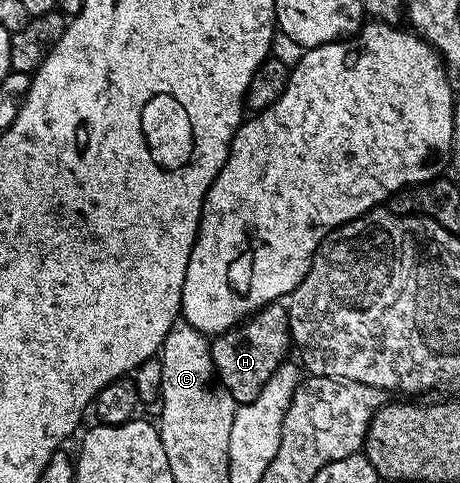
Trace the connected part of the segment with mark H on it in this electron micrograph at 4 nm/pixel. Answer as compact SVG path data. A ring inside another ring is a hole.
M287 303L268 304L260 311L253 312L251 316L247 317L246 323L241 322L235 328L231 328L230 331L215 337L211 341L210 347L212 350L212 365L216 369L218 379L225 390L232 395L237 405L251 402L252 399L258 397L259 392L266 385L270 376L278 370L280 364L289 359L288 348L290 352L293 343Z

